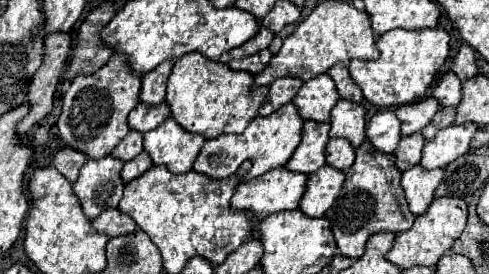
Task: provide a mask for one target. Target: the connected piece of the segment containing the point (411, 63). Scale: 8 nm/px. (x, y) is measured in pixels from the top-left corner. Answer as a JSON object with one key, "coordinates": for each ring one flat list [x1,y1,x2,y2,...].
{"coordinates":[[396,28,378,36,378,48,380,58,352,60,348,70,370,104,380,108,398,108,422,100,428,88,434,86,436,76,450,52,450,34,442,28,422,28,422,30]]}

